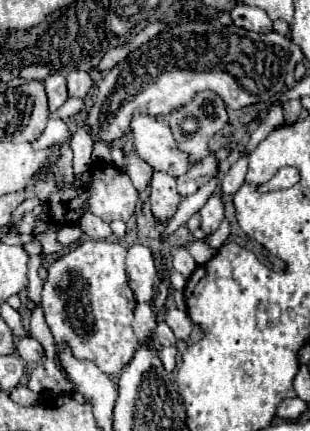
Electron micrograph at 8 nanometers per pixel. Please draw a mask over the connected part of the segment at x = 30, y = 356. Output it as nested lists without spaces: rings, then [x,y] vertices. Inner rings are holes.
[[[20,339],[18,345],[16,345],[16,351],[20,353],[20,357],[26,361],[26,363],[38,363],[44,359],[44,349],[42,345],[36,341],[36,339]]]

